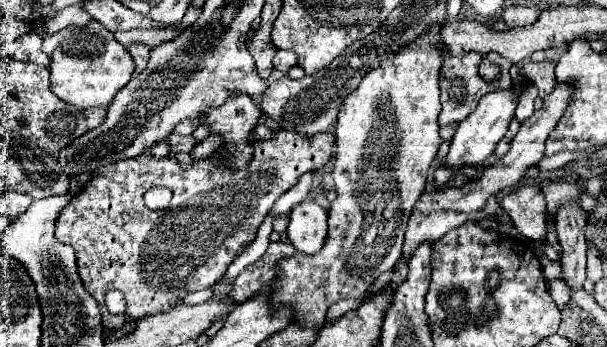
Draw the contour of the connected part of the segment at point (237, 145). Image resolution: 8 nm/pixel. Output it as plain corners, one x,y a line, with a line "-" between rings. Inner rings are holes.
240,95
218,109
210,109
206,117
200,117
200,121
210,125
212,135
220,133
226,137
226,145
222,149
232,151
228,165
240,169
240,165
248,165
248,159
252,157
252,145
248,139
260,115
262,113
254,101
248,95

